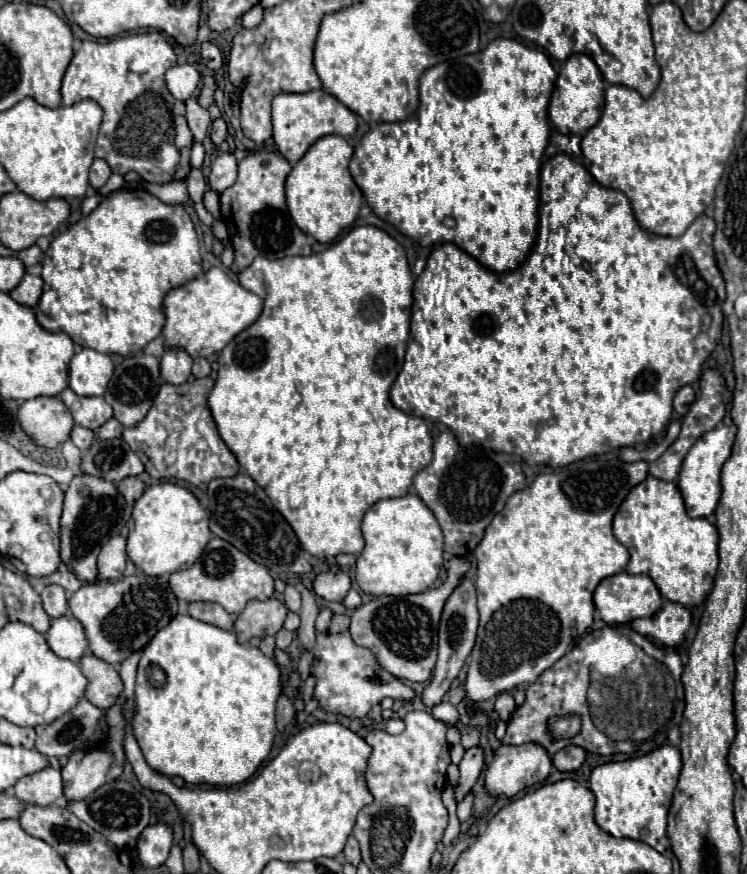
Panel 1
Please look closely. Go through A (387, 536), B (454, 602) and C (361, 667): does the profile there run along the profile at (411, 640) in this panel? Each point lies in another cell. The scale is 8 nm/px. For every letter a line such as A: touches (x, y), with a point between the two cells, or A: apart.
A: touches (402, 595)
B: touches (438, 626)
C: touches (373, 654)

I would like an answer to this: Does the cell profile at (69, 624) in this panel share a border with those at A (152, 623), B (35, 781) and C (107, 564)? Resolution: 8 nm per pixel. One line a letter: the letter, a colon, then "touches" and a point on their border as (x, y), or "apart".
A: touches (83, 628)
B: apart
C: apart

